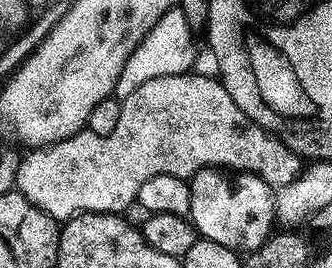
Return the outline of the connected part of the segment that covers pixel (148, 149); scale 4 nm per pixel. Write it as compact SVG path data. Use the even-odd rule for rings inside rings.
M190 71L188 73L150 79L147 83L143 83L141 87L136 88L131 95L121 101L119 123L115 126L115 131L111 131L111 135L100 137L94 133L82 131L76 133L74 137L56 141L53 145L42 145L29 151L33 153L27 154L23 159L20 158L17 167L16 188L32 203L32 205L39 207L47 215L58 219L68 219L77 216L78 213L124 214L126 212L124 209L127 208L129 204L132 206L134 202L136 202L137 196L139 195L139 187L143 187L143 183L147 183L147 179L151 179L155 175L175 175L176 177L188 179L201 169L218 168L222 171L255 173L259 179L263 179L271 187L289 184L301 176L303 158L295 151L291 151L291 147L287 147L276 132L270 131L266 126L258 125L256 121L252 121L252 119L237 106L235 99L231 99L231 95L225 90L224 85L221 84L216 76L204 77L203 74L197 72L198 71Z

